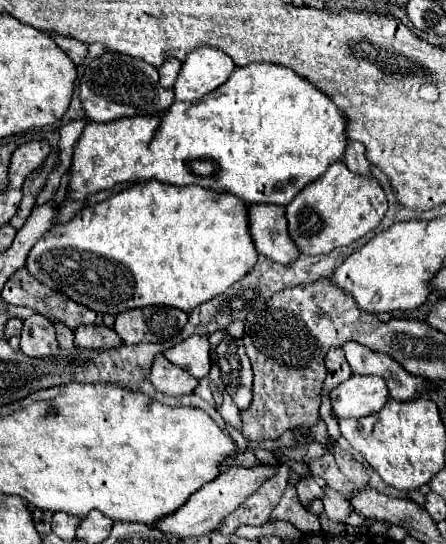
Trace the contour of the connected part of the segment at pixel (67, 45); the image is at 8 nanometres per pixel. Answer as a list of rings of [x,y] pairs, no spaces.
[[[52,34],[52,38],[56,40],[56,44],[74,60],[74,64],[82,64],[84,58],[88,56],[88,46],[78,42],[78,40],[72,40],[68,36],[58,36],[58,34]]]

